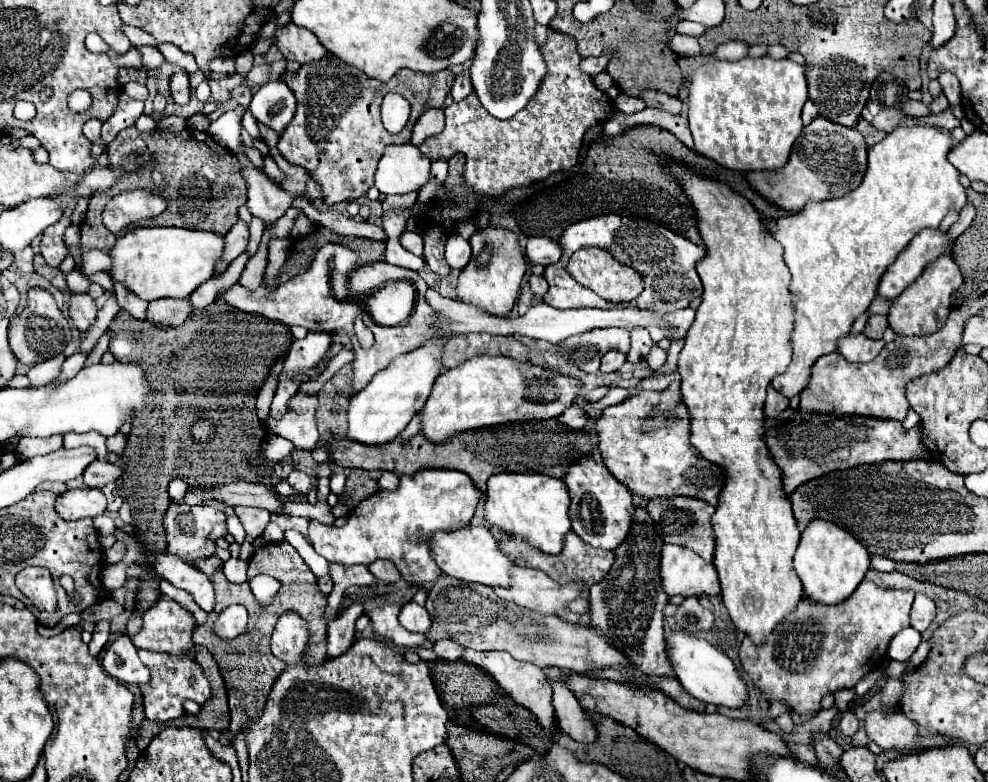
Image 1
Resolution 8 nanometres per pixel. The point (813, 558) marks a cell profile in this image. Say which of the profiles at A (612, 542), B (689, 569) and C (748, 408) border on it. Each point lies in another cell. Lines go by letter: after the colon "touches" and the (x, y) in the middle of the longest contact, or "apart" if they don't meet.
A: apart
B: apart
C: touches (793, 567)

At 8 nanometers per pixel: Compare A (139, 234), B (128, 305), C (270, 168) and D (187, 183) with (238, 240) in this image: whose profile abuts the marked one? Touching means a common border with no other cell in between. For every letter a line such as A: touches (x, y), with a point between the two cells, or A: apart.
A: touches (224, 249)
B: apart
C: apart
D: touches (231, 227)

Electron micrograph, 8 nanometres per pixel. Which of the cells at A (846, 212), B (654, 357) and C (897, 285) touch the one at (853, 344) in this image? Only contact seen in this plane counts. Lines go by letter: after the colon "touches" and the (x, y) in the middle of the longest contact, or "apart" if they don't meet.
A: touches (839, 339)
B: apart
C: apart

